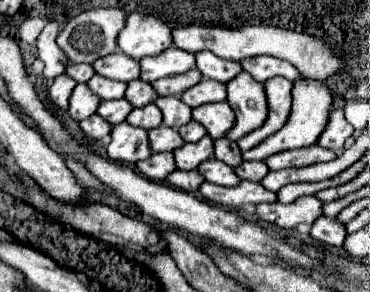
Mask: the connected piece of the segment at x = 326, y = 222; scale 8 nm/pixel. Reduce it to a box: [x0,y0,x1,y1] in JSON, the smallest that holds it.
[311,217,347,247]

